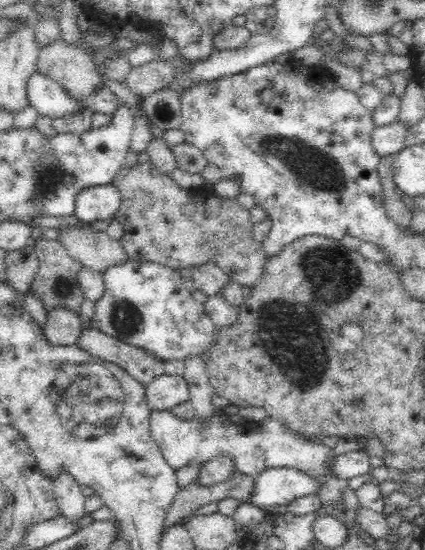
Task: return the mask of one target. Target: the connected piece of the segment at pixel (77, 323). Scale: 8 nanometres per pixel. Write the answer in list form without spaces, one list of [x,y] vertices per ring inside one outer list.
[[[57,308],[47,313],[47,323],[43,329],[43,336],[52,347],[68,347],[76,343],[80,335],[82,323],[80,317],[70,310]]]

